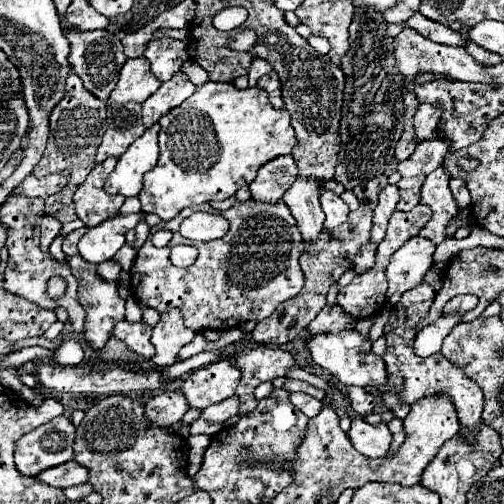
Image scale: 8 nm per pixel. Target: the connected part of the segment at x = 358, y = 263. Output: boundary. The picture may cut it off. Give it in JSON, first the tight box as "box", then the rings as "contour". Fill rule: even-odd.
{"box":[355,242,377,274],"contour":[[[369,242],[369,244],[359,248],[359,252],[355,256],[355,272],[357,274],[365,272],[365,270],[369,270],[373,266],[373,262],[375,262],[375,248],[377,246],[373,242]]]}

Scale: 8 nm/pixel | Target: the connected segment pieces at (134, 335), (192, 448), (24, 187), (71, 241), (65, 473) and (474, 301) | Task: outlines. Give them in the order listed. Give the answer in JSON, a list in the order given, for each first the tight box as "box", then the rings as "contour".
[{"box":[113,322,155,360],"contour":[[[119,322],[113,330],[113,336],[117,340],[121,340],[131,352],[135,352],[137,356],[149,360],[153,358],[155,350],[149,342],[153,328],[147,326],[145,322],[137,322],[137,324],[129,324],[129,322]]]},{"box":[187,436,211,454],"contour":[[[189,436],[187,444],[189,444],[189,452],[197,452],[203,454],[207,450],[207,446],[211,443],[210,436]]]},{"box":[13,170,69,198],"contour":[[[63,170],[59,174],[49,174],[45,178],[35,178],[33,174],[29,174],[15,190],[13,194],[25,194],[31,198],[47,198],[51,194],[57,194],[59,190],[65,188],[65,184],[69,182],[69,170]]]},{"box":[63,228,87,256],"contour":[[[79,228],[79,230],[73,230],[71,234],[67,234],[65,238],[63,238],[63,252],[67,254],[67,256],[73,256],[73,254],[77,254],[77,242],[81,240],[81,236],[87,232],[87,228]]]},{"box":[37,460,89,488],"contour":[[[71,460],[63,466],[55,466],[55,468],[47,470],[45,474],[39,474],[37,478],[55,488],[67,488],[67,486],[75,486],[75,484],[85,484],[89,480],[89,470],[81,464],[77,464],[75,460]]]},{"box":[443,294,478,314],"contour":[[[463,294],[452,298],[444,306],[443,314],[465,313],[472,310],[478,304],[478,298],[475,295]]]}]

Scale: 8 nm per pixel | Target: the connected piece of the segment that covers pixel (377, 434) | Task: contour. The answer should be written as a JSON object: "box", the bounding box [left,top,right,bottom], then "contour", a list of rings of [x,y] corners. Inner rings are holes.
{"box":[349,418,393,458],"contour":[[[353,418],[351,430],[349,430],[349,438],[351,438],[355,450],[365,454],[367,458],[385,456],[389,452],[391,440],[393,440],[387,424],[371,426],[363,418]]]}

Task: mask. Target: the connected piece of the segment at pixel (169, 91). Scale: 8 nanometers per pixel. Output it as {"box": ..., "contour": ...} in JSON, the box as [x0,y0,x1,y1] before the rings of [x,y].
{"box":[143,72,195,128],"contour":[[[177,72],[171,80],[161,84],[161,88],[143,102],[143,124],[147,128],[157,124],[163,114],[177,108],[183,100],[187,100],[193,94],[193,90],[195,86],[189,82],[189,78]]]}

